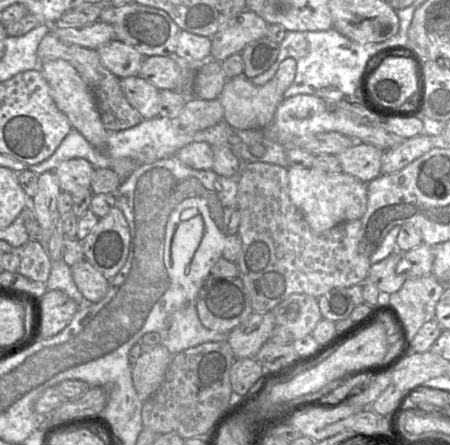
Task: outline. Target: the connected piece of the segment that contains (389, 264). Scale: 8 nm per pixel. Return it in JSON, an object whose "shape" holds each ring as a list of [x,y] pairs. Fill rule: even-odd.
{"shape":[[[396,249],[385,259],[371,265],[368,280],[374,283],[380,292],[393,294],[403,286],[407,275],[396,272],[396,266],[401,258],[402,252]]]}

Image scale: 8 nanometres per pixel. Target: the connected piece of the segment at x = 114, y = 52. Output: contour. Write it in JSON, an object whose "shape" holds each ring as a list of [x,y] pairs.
{"shape":[[[114,39],[96,51],[101,64],[118,78],[138,76],[144,56],[134,47]]]}

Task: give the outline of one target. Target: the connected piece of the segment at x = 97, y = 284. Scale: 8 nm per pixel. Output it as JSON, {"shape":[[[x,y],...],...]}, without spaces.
{"shape":[[[86,259],[71,266],[73,279],[82,295],[91,302],[99,302],[107,293],[110,280]]]}

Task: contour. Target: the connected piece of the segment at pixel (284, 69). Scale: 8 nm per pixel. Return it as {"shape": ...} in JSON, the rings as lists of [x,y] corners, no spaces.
{"shape":[[[286,58],[275,75],[264,85],[256,86],[244,75],[228,78],[218,100],[224,110],[223,120],[234,129],[262,129],[273,123],[279,104],[285,99],[284,92],[292,84],[296,75],[297,63],[293,58]]]}

